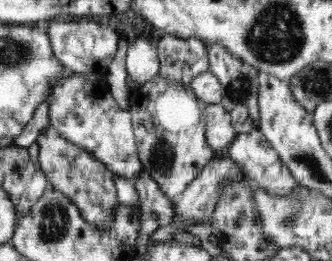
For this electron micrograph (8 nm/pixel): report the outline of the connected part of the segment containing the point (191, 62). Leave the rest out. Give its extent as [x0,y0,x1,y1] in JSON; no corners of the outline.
[157,33,209,86]

